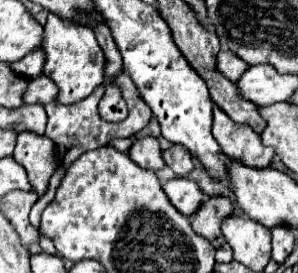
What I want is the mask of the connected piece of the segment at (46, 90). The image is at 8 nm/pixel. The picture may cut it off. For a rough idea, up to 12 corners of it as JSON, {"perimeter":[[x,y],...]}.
{"perimeter":[[48,76],[30,80],[26,104],[56,102],[58,86]]}

